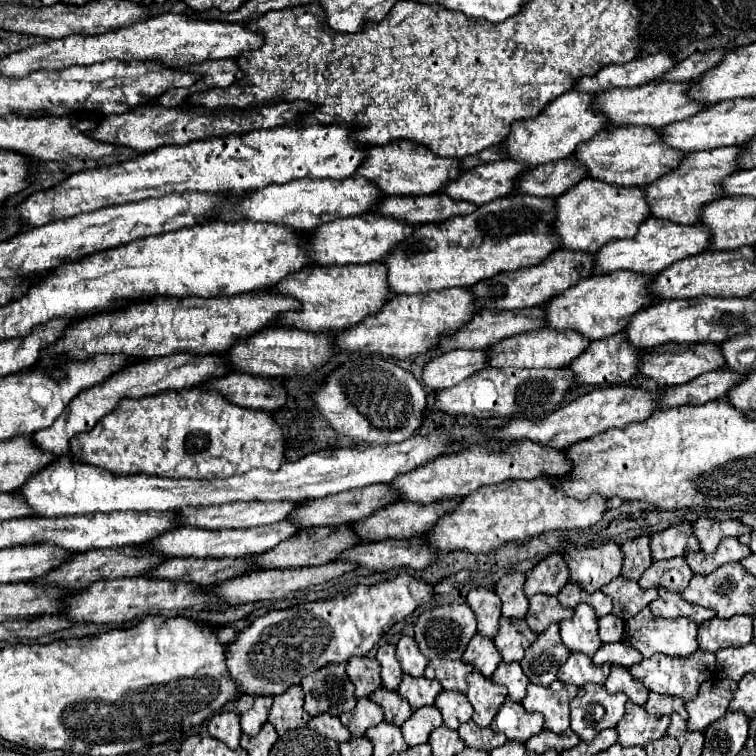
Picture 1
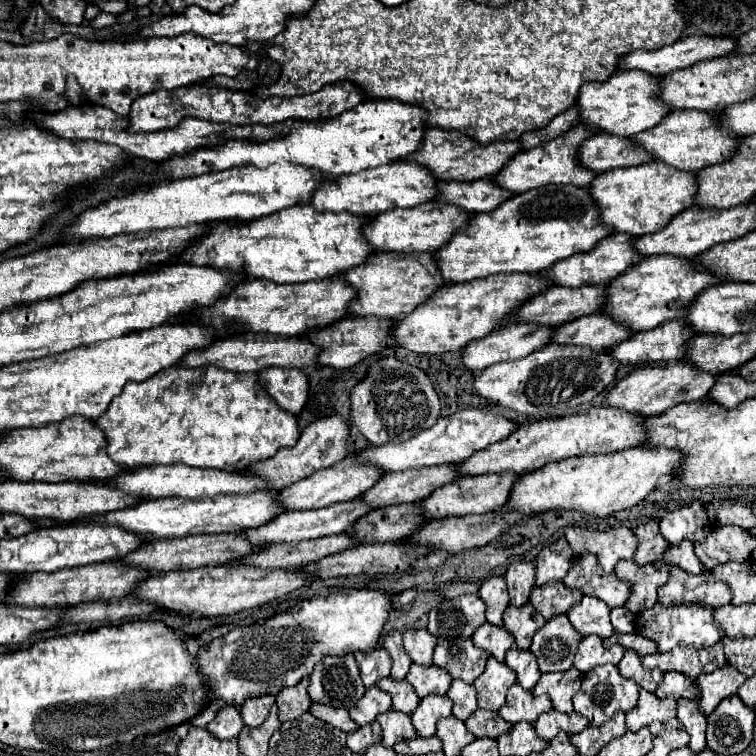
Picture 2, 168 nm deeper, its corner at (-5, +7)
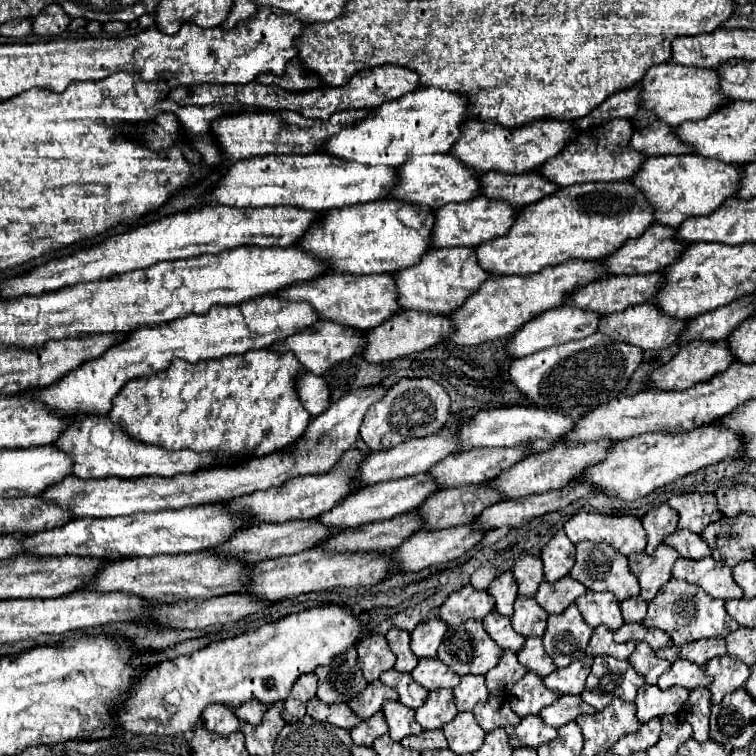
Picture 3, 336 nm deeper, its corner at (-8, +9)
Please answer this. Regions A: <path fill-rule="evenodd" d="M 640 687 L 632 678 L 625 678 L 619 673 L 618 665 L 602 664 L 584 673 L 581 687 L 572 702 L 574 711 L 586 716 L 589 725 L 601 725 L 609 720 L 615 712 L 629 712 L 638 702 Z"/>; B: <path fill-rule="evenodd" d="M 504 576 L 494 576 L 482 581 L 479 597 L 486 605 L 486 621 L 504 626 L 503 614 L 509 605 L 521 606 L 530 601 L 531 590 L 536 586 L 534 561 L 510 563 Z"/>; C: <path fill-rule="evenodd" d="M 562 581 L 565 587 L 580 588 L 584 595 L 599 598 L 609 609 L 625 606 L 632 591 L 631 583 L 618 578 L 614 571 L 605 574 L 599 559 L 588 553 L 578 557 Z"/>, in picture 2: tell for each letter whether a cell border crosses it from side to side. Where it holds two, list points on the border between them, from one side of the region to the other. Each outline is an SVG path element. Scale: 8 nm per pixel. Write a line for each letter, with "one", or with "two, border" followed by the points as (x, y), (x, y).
A: one
B: two, border (504, 576), (507, 590), (510, 604)
C: one

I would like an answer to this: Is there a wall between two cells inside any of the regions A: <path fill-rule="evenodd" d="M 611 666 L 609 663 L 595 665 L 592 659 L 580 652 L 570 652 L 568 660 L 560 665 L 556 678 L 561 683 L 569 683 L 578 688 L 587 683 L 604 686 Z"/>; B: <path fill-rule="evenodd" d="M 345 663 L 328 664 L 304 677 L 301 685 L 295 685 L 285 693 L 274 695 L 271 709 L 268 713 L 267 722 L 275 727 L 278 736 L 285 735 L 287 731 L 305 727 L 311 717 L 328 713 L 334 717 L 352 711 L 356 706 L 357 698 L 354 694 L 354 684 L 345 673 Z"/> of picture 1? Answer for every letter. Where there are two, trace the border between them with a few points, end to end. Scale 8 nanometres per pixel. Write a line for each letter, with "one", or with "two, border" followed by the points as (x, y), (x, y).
A: one
B: two, border (301, 685), (304, 695), (303, 706), (311, 716)

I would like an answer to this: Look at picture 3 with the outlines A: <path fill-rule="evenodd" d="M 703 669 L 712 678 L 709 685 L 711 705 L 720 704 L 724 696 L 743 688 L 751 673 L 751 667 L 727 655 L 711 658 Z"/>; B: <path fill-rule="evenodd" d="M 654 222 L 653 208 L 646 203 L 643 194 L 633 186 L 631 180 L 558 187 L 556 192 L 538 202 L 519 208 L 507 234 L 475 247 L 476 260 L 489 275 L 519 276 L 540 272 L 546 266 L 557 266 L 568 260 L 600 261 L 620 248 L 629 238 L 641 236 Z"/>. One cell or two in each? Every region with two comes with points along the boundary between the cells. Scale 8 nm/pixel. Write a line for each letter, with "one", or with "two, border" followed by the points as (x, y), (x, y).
A: one
B: one

